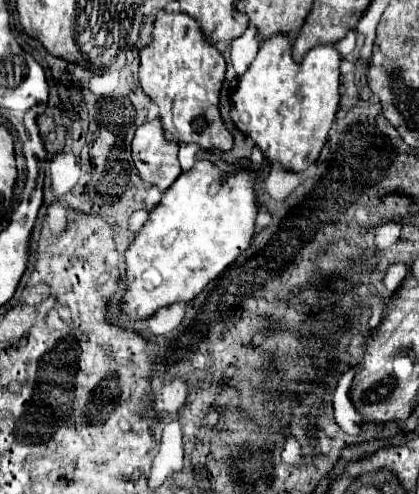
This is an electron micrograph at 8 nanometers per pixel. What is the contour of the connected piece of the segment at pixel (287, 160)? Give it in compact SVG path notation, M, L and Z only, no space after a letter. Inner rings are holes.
M274 34L262 40L258 56L232 90L232 110L238 118L234 124L260 146L266 160L278 162L290 172L304 172L320 156L340 104L340 62L342 56L334 44L312 48L298 64L292 58L292 38L288 34Z

